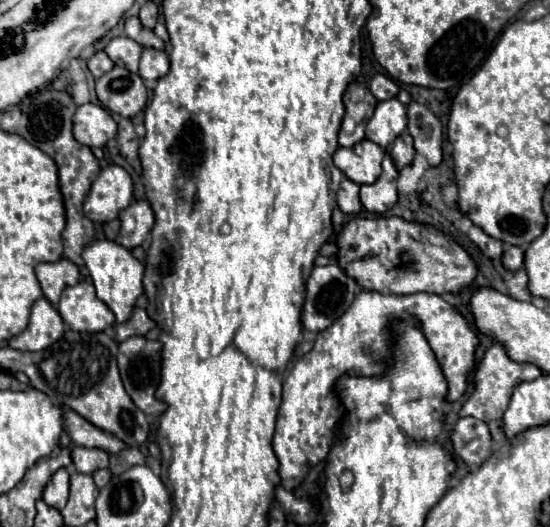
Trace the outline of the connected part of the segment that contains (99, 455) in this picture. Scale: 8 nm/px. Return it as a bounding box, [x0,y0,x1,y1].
[72,447,108,473]

